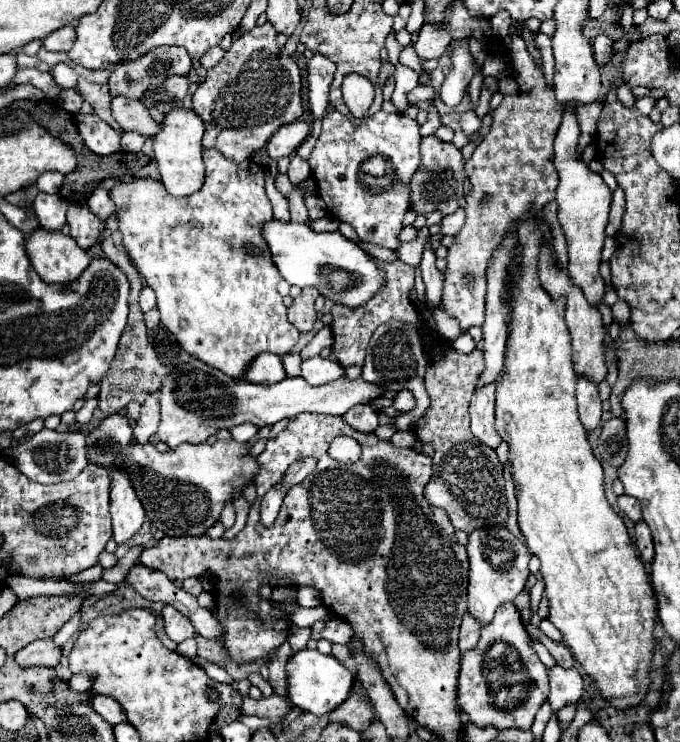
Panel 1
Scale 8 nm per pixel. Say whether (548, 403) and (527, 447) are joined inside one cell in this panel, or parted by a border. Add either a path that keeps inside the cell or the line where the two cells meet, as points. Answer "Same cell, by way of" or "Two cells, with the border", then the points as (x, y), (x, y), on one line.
Same cell, by way of (534, 430)

